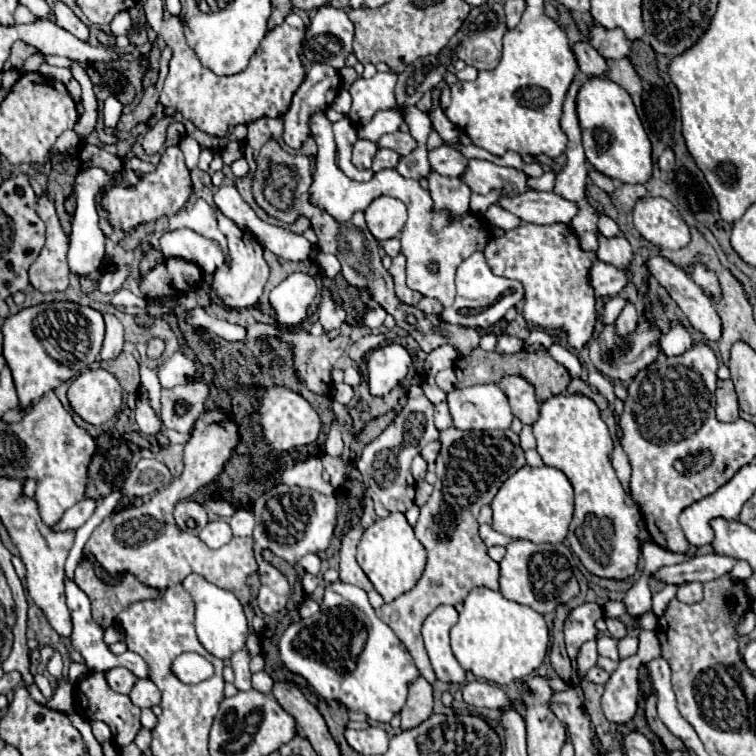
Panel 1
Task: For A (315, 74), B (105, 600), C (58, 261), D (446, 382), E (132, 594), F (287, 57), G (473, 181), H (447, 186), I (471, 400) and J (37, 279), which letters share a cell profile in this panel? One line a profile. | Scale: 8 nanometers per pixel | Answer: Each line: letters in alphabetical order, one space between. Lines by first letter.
A
B E
C J
D
F
G
H
I

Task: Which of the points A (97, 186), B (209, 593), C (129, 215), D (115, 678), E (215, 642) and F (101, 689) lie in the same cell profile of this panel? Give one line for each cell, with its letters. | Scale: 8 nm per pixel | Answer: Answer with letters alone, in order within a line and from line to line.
A
B E
C
D
F

